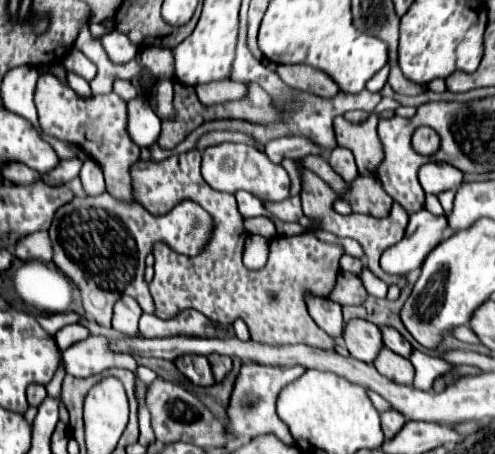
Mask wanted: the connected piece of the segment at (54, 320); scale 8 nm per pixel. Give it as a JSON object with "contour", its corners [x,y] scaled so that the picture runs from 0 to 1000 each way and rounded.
{"contour":[[[119,689],[119,694],[99,694],[99,698],[75,698],[83,707],[83,716],[91,716],[91,725],[99,725],[103,733],[115,733],[123,720],[156,711],[160,694],[156,689]]]}

